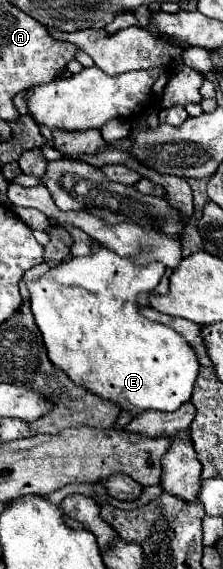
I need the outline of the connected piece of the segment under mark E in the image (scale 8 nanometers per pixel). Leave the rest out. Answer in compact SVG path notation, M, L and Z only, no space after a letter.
M92 239L94 251L84 257L72 257L66 263L60 263L48 269L34 281L28 281L30 305L36 325L42 333L44 345L48 349L50 361L60 367L76 385L118 403L122 409L128 409L132 415L158 409L172 413L180 409L186 401L190 401L194 393L194 383L198 377L198 359L194 349L166 325L146 319L140 313L138 293L150 291L160 283L160 277L166 271L162 263L134 265L130 257L120 257L114 251L102 247L96 239Z

